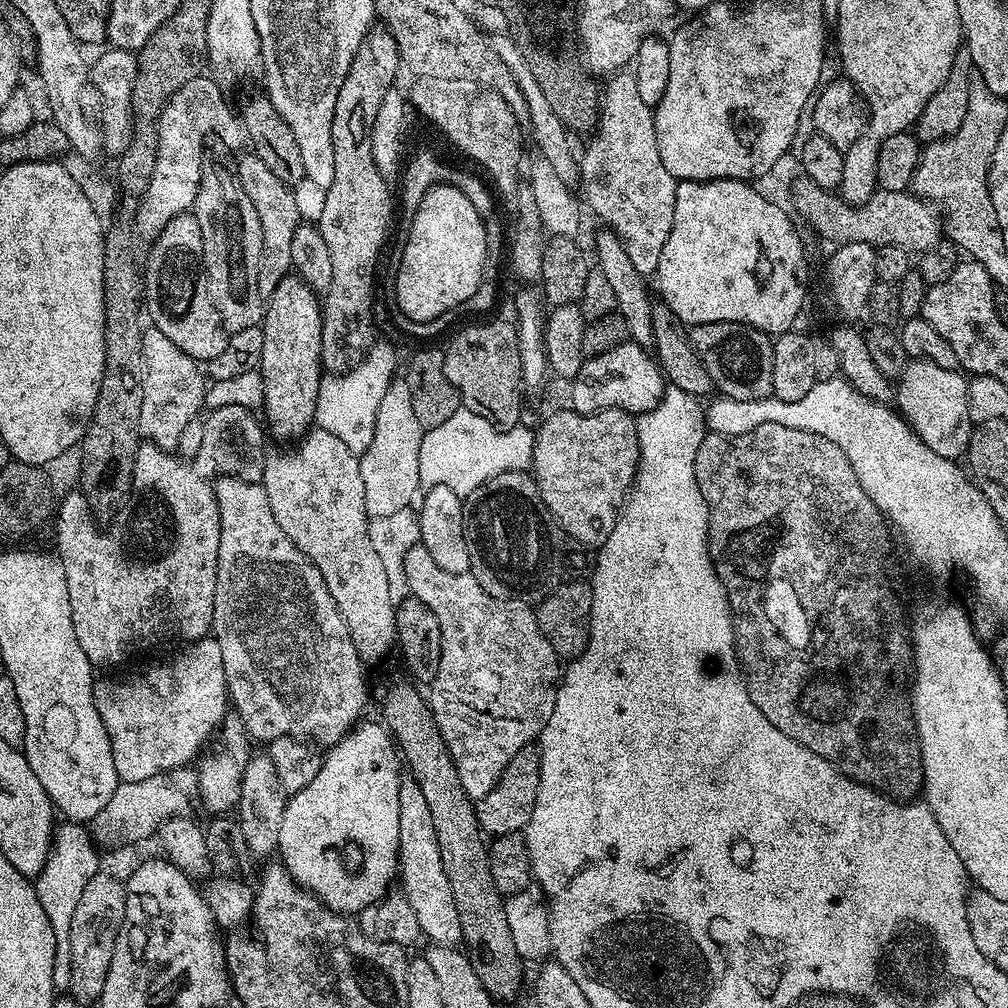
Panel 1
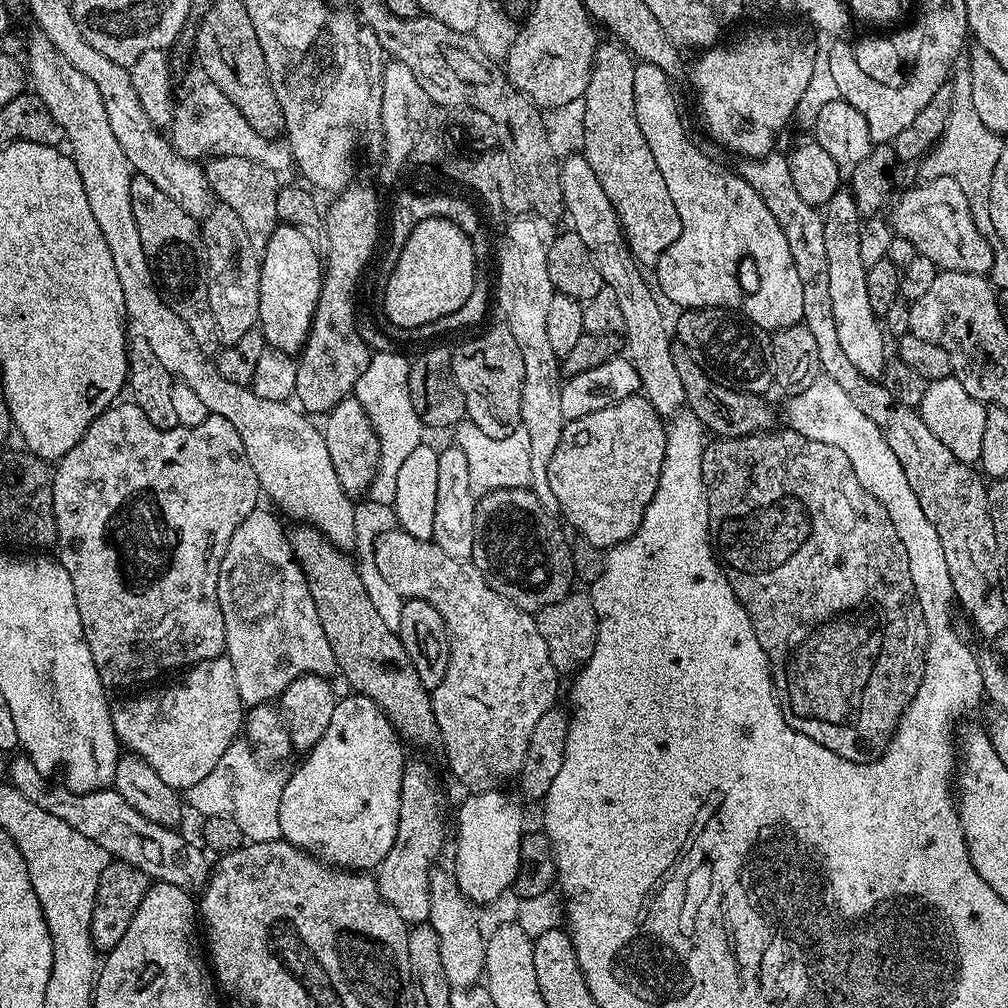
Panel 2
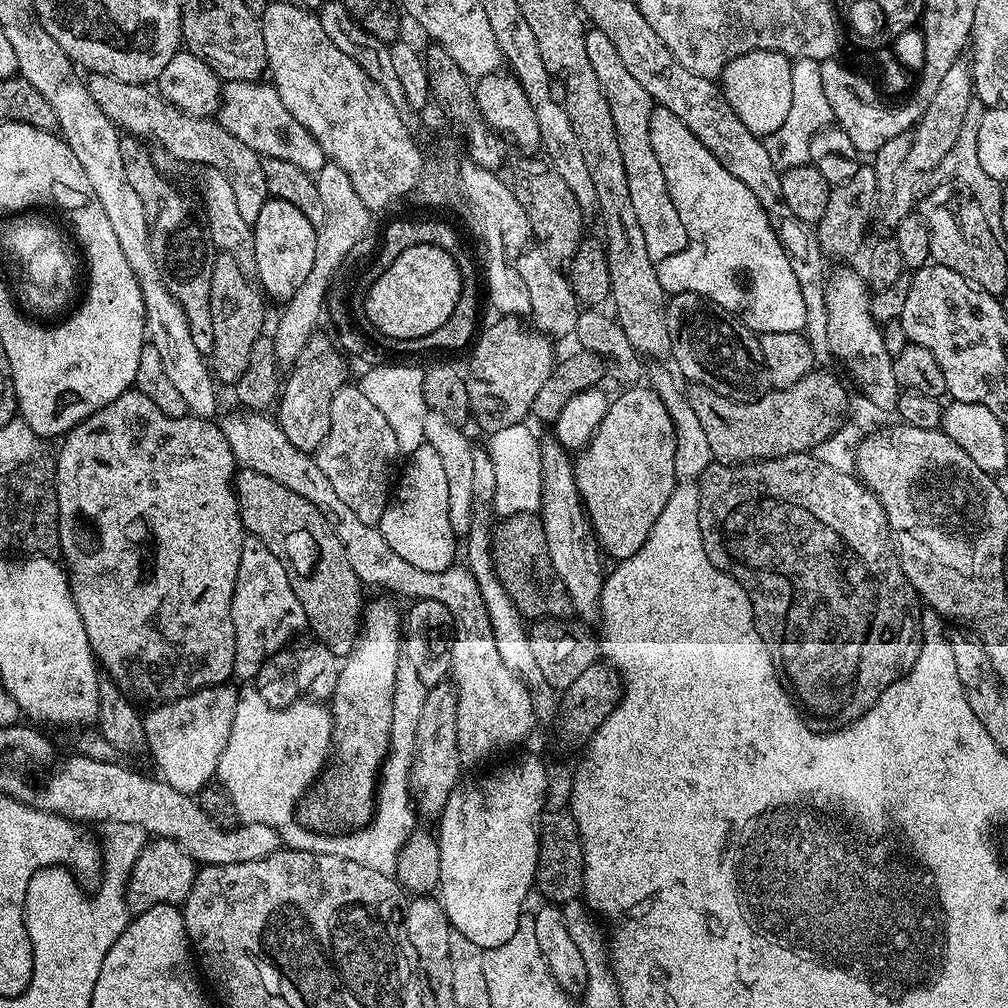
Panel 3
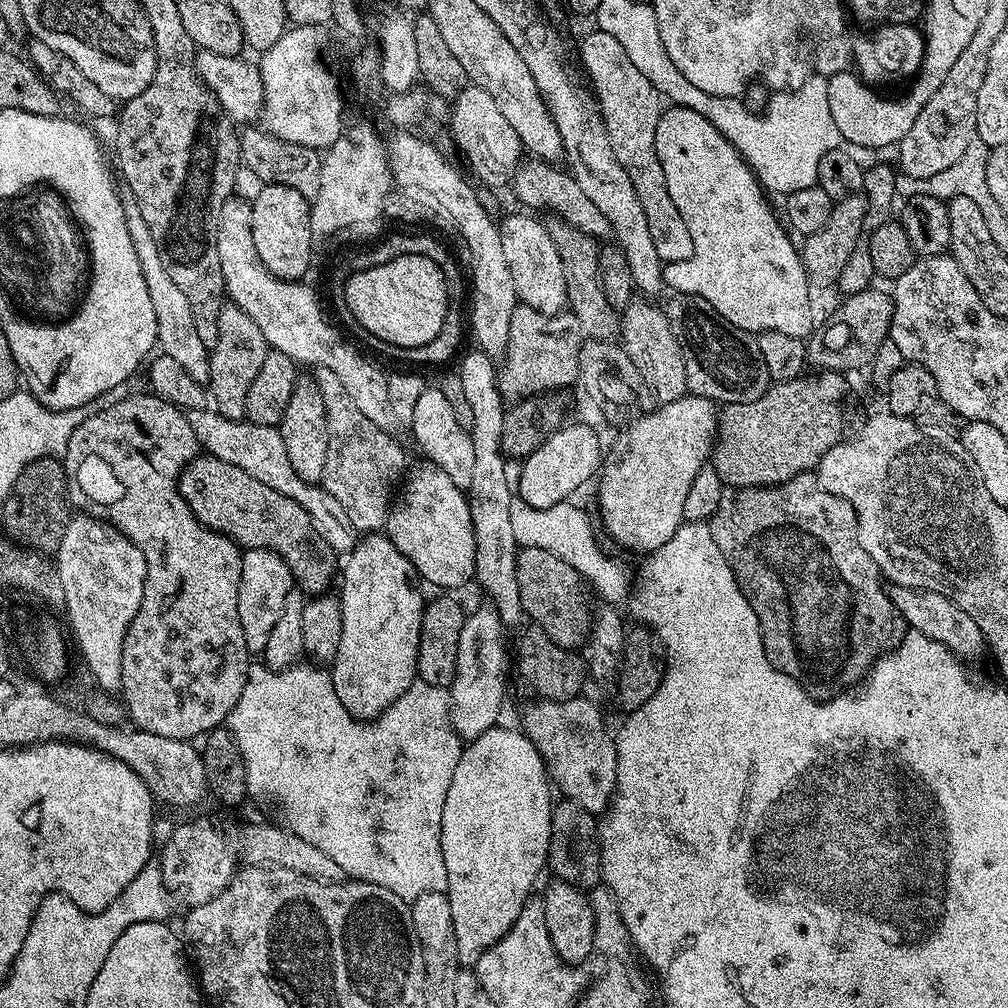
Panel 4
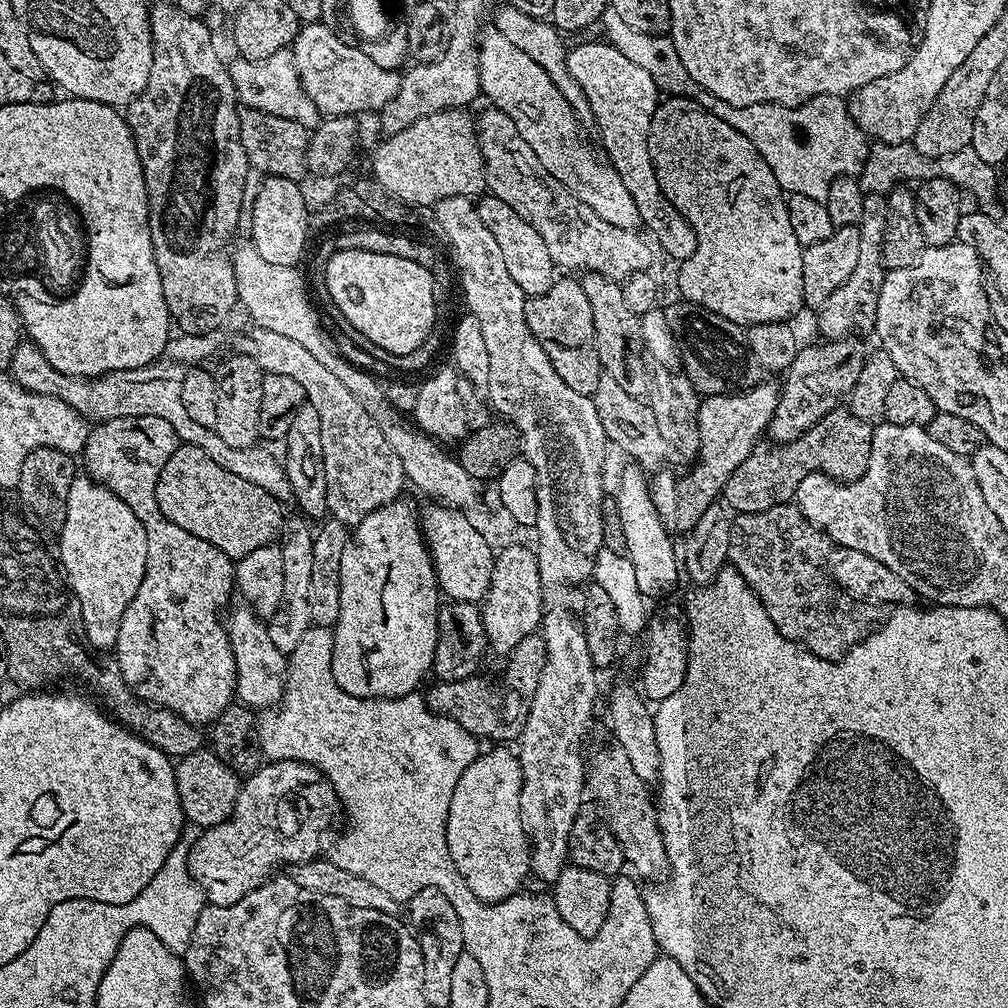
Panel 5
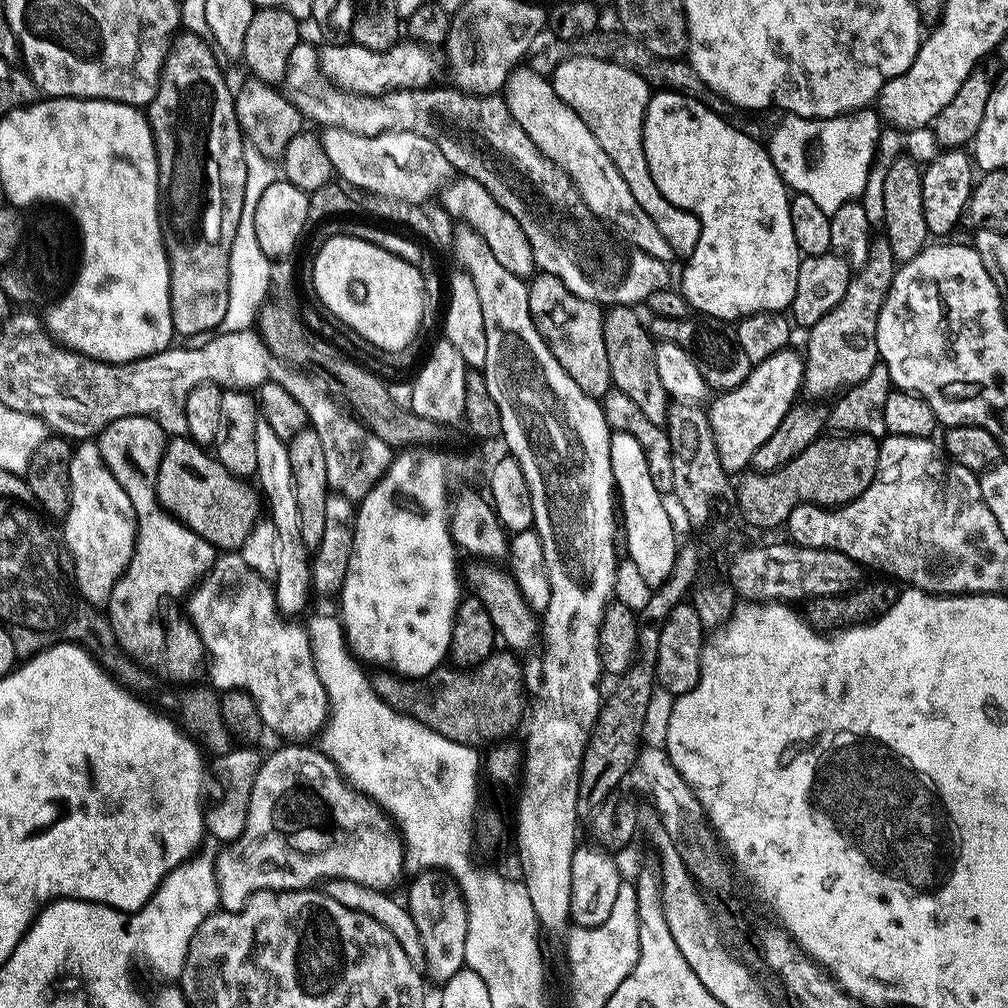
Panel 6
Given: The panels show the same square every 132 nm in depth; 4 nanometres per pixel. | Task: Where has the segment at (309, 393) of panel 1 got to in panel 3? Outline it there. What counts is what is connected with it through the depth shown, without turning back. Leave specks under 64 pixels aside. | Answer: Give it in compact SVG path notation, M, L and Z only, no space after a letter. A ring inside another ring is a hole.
M273 198L264 203L255 224L251 225L251 230L251 259L256 260L255 279L269 301L272 299L287 302L296 293L298 286L306 282L310 269L314 266L318 230L310 224L309 219L298 210L297 206Z

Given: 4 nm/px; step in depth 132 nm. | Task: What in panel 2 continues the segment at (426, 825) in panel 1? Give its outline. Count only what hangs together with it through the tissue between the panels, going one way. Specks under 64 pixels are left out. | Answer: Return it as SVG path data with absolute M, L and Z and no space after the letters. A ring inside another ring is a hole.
M439 870L430 872L430 914L427 923L438 936L442 952L442 966L446 969L448 984L453 990L475 988L484 975L484 949L486 932L476 921L477 909L465 898L456 885L455 875Z

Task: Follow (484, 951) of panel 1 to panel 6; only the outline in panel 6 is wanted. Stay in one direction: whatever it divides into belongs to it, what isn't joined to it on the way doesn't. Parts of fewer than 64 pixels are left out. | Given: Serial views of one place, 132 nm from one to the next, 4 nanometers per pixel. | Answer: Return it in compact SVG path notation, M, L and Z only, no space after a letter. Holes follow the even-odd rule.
M187 435L169 439L158 466L156 496L160 505L194 534L206 538L217 550L238 550L246 542L258 519L261 499L255 487L232 476L215 455L208 456L203 447Z

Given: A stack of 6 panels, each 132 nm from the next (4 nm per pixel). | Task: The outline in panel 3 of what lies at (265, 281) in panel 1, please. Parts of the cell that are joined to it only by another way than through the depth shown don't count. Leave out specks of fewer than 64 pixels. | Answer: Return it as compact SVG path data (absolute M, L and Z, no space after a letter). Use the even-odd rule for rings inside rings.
M88 72L86 85L90 98L94 98L94 102L98 104L98 110L102 110L106 118L113 120L117 129L140 138L149 136L150 139L157 140L174 159L181 160L184 164L205 164L205 169L222 173L234 190L238 214L246 218L249 226L255 224L259 211L270 198L262 172L262 157L250 150L246 142L238 142L234 134L220 125L219 119L186 114L165 102L159 91L142 84L122 82L122 78L114 78L110 74Z

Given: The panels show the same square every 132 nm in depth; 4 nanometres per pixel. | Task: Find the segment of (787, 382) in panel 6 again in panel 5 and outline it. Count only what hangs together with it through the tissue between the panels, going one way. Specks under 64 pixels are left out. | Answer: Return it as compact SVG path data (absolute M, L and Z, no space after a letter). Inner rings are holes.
M761 382L745 392L731 396L706 396L701 399L697 426L701 432L700 455L679 480L668 470L660 470L651 477L652 501L662 518L664 527L673 534L687 534L702 518L702 514L723 493L726 482L748 455L761 443L768 431L768 424L776 412L780 392L772 384Z

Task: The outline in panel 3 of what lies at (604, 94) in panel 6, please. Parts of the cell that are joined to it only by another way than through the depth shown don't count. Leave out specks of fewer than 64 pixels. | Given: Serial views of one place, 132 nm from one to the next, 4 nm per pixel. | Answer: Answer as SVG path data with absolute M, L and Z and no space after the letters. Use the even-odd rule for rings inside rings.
M588 30L584 37L586 55L594 65L594 74L598 74L606 102L610 102L610 115L614 117L618 147L622 149L622 163L626 166L626 186L630 186L634 214L646 237L646 254L650 254L650 258L657 262L665 260L670 258L670 254L678 254L688 245L688 235L686 226L682 226L682 218L678 218L678 210L674 210L674 202L670 202L670 190L666 190L666 178L662 175L662 166L658 166L654 146L650 146L650 114L654 102L650 94L646 94L642 85L630 75L630 70L626 70L618 50L614 50L614 42L610 42L606 34Z

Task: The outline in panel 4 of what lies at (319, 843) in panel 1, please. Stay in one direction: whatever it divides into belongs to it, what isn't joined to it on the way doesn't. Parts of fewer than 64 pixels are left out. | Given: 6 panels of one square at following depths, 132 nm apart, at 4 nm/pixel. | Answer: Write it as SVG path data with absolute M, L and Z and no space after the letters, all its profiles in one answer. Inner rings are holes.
M365 535L347 553L345 560L348 561L345 564L343 561L340 592L338 591L342 610L342 642L338 642L338 654L330 662L334 694L338 694L338 702L342 702L342 706L346 706L346 710L350 710L356 719L374 720L417 679L416 659L426 600L425 597L420 597L420 592L416 589L416 569L408 561L408 556L388 540L387 535Z

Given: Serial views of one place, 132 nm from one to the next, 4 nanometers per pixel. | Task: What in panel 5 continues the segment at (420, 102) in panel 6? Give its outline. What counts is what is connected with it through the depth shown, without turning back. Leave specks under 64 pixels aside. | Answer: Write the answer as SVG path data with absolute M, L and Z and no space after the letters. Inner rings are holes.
M283 48L282 50L278 50L278 54L270 54L270 58L266 58L265 60L246 60L243 58L236 58L236 61L231 61L230 71L232 74L232 85L236 88L236 98L237 101L245 108L253 108L254 110L264 111L266 114L277 115L280 118L288 118L293 122L298 122L298 124L307 130L312 130L316 128L317 124L322 120L322 114L317 110L314 106L314 102L311 98L306 94L306 90L302 86L302 82L300 81L300 75L298 74L298 70L296 69L296 63L294 62L294 58L292 57L291 51L288 48ZM491 106L485 109L480 120L478 116L475 121L475 126L484 159L487 191L506 202L519 217L538 230L557 269L580 268L584 272L597 272L611 280L623 282L630 274L646 272L653 267L653 245L639 231L627 232L598 218L586 202L574 198L574 194L570 194L570 190L566 190L566 186L562 186L562 182L558 182L558 178L554 178L542 162L538 162L526 138L518 134L518 126L514 126L502 110Z

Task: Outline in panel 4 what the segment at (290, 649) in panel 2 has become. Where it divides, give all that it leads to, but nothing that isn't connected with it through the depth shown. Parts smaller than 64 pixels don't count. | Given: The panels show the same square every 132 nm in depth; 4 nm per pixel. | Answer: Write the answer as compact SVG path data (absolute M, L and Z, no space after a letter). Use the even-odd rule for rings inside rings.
M250 548L243 553L242 574L238 582L238 622L242 622L242 638L246 638L249 653L263 653L270 638L270 630L274 630L274 622L278 622L278 614L282 614L286 606L286 594L293 591L293 588L292 571L277 552L272 552L269 548Z

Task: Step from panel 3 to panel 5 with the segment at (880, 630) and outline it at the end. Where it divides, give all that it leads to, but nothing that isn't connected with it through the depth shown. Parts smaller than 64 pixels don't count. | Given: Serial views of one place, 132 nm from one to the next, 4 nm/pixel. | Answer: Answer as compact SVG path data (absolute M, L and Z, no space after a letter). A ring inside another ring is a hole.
M794 502L770 506L770 510L761 512L742 512L732 520L728 564L748 583L750 590L754 590L776 629L786 639L801 644L807 652L823 660L840 659L878 627L878 620L872 617L873 609L853 600L826 571L833 552L832 541L804 517Z

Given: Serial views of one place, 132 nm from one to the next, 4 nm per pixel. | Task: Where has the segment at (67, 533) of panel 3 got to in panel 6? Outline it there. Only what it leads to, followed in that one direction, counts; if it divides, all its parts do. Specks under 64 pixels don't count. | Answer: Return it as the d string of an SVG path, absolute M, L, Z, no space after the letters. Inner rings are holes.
M148 416L118 418L118 422L110 422L110 426L106 426L98 433L98 443L106 466L110 466L110 474L114 474L114 478L118 478L118 486L126 490L126 498L130 498L130 506L134 506L136 515L134 554L124 576L118 578L108 599L108 621L118 638L120 649L132 657L133 661L139 662L159 677L169 676L172 680L180 680L176 682L191 681L195 677L192 675L199 668L201 671L206 653L196 629L192 627L187 615L182 614L182 601L200 577L211 568L218 555L217 549L213 548L210 542L206 542L206 538L191 532L160 505L160 499L156 496L156 479L158 466L164 457L166 434L162 426L158 426L158 422L154 422Z

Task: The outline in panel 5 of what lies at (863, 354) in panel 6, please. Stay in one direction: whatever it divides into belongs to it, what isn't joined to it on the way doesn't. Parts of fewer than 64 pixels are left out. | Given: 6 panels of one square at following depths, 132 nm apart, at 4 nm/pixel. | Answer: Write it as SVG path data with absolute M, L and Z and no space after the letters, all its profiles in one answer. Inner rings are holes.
M869 192L862 202L862 218L856 225L858 230L858 259L854 266L854 274L826 298L826 302L815 313L816 324L825 341L843 340L844 337L860 334L863 328L871 329L876 323L878 314L878 294L882 294L884 281L884 259L882 258L882 242L886 234L886 214L888 213L888 197L883 192Z

